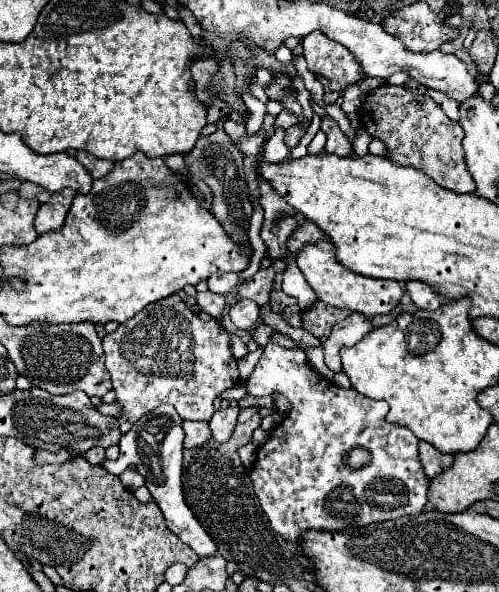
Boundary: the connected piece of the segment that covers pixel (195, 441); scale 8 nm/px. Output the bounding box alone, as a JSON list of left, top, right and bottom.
[182,422,212,448]

